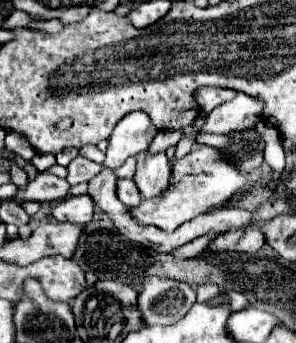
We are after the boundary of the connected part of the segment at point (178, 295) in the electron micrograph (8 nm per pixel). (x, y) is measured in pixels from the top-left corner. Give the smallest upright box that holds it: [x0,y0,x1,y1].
[137,276,195,326]

